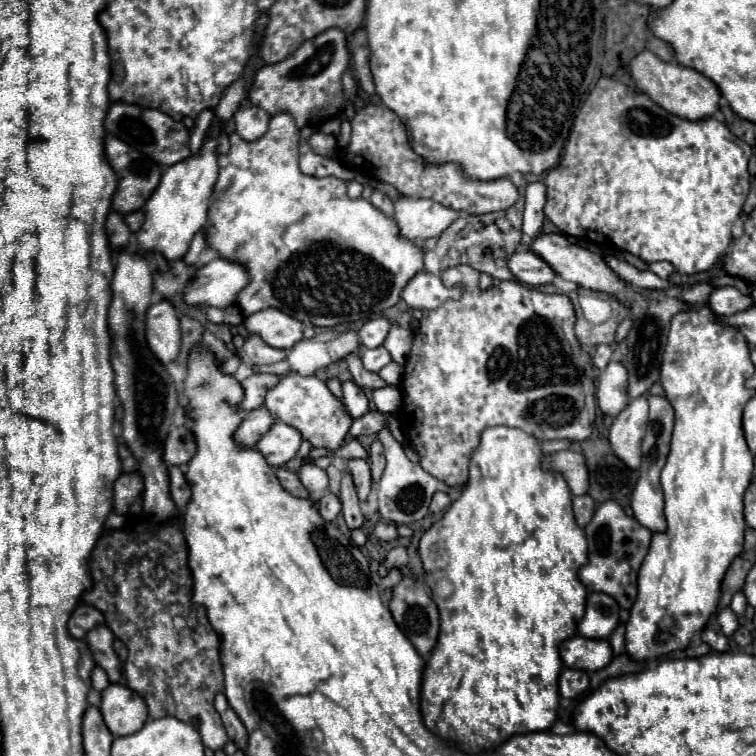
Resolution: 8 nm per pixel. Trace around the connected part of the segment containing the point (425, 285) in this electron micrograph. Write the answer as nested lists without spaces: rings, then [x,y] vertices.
[[[420,270],[402,290],[402,300],[410,308],[420,308],[420,310],[432,310],[444,304],[446,300],[460,299],[462,287],[447,288],[442,284],[440,276],[430,274],[426,270]]]

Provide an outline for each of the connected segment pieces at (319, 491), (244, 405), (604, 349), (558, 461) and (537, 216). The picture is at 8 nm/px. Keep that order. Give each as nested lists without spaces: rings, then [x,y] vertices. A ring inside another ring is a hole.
[[[304,464],[302,468],[300,468],[300,480],[302,480],[302,484],[304,484],[304,488],[308,490],[308,500],[314,504],[314,506],[318,506],[318,500],[324,496],[324,492],[328,490],[328,476],[326,476],[326,472],[322,470],[322,468],[318,468],[318,466],[312,466],[312,464]]]
[[[252,374],[240,382],[244,388],[244,400],[238,404],[238,410],[254,410],[264,406],[264,396],[266,390],[270,390],[280,376],[270,376],[270,374]]]
[[[600,344],[598,348],[596,348],[596,352],[594,352],[594,366],[596,368],[606,368],[606,364],[610,362],[610,354],[612,354],[612,346],[608,346],[608,344]]]
[[[562,450],[556,454],[546,454],[544,468],[552,468],[564,474],[568,488],[574,496],[588,492],[588,466],[586,458],[572,450]]]
[[[530,182],[524,194],[524,226],[522,226],[522,232],[528,238],[536,238],[542,232],[544,202],[546,202],[544,182]]]

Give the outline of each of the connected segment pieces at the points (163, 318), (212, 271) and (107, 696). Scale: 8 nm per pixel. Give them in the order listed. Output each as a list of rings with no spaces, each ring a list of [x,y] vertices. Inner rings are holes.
[[[160,300],[150,306],[146,314],[146,340],[164,366],[176,360],[180,352],[180,320],[170,302]]]
[[[216,258],[198,268],[184,288],[188,306],[226,308],[234,304],[236,294],[248,284],[248,272],[236,262]]]
[[[110,684],[102,692],[100,712],[112,736],[134,734],[148,718],[144,700],[134,690],[120,684]]]

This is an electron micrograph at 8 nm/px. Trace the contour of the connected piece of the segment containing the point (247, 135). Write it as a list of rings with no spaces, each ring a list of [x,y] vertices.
[[[240,106],[240,110],[234,114],[234,128],[248,142],[260,138],[268,130],[268,122],[270,114],[258,106]]]

